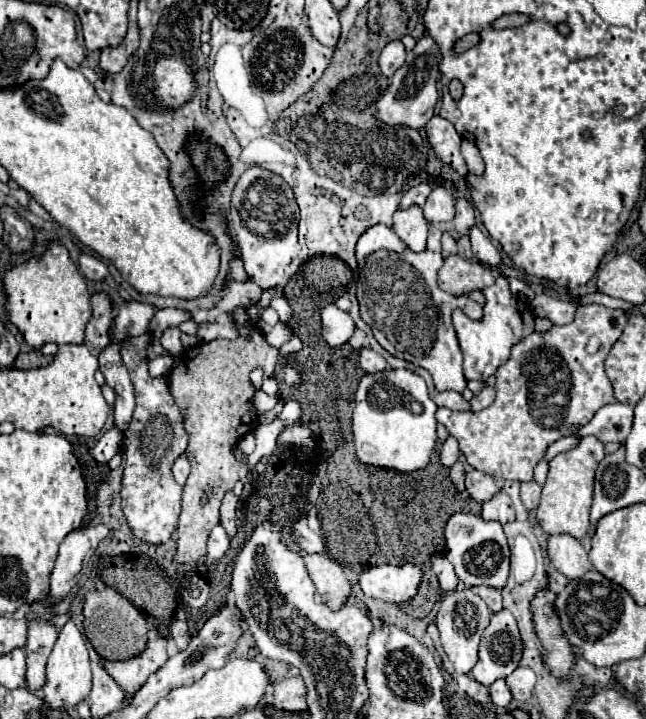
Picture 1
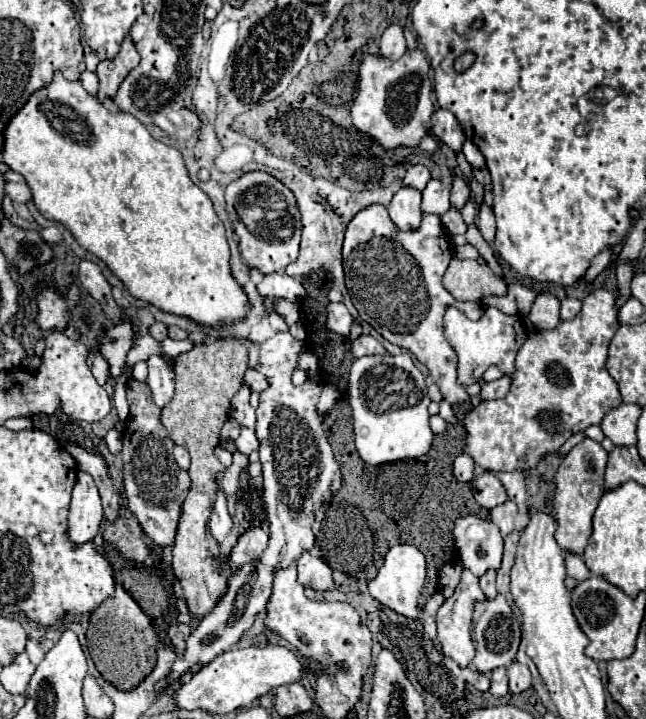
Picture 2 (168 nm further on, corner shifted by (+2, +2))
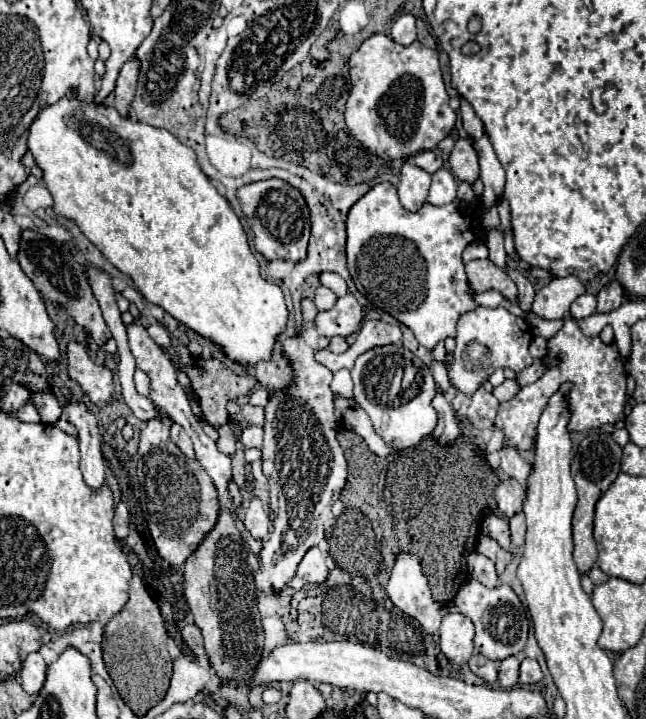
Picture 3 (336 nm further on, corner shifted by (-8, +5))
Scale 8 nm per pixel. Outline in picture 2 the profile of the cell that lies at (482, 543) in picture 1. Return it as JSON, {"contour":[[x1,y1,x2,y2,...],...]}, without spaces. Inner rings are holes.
{"contour":[[475,515,459,517,453,527,453,541,459,551,459,565,475,577,501,567,503,537,495,523]]}

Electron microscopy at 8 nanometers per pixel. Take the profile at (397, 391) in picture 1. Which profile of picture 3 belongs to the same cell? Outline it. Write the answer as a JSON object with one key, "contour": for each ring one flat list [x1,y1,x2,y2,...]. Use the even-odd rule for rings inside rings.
{"contour":[[389,344,363,352,351,368,351,378,355,384,353,398,369,414,375,432,395,450,405,450,419,444,433,432,437,424,437,412,431,408,431,400,435,396,435,380,427,364,415,364,413,360,415,358,411,350,403,348,401,344]]}

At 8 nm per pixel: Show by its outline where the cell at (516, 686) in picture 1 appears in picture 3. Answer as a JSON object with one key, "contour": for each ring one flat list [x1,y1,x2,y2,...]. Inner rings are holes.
{"contour":[[525,658,521,662,521,670,519,670,519,682,521,684,535,684,543,678,543,672,537,664,537,660,531,660,531,658]]}

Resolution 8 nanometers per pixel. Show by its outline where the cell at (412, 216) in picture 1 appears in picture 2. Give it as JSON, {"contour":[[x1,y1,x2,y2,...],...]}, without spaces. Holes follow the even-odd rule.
{"contour":[[401,187,389,205,389,217,401,231,415,231,421,227,421,191]]}

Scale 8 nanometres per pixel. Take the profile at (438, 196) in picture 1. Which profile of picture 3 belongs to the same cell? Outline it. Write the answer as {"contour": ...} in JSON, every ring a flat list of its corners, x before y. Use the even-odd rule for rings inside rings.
{"contour":[[445,168,437,170,433,174,433,184,431,184,427,202,433,204,433,206,451,204,455,200,455,194,457,194,457,180,455,180,455,176,449,170,445,170]]}

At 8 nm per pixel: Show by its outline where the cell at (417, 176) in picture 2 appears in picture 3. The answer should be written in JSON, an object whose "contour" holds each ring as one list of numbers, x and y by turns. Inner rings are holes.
{"contour":[[423,150,423,152,415,154,415,156,411,156,409,160,413,164,419,164,419,168,427,170,429,174,435,174,443,166,443,158,439,154,435,154,433,150]]}

